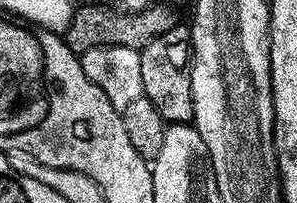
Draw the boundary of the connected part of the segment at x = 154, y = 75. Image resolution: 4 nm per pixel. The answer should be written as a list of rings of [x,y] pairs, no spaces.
[[[172,25],[164,34],[139,51],[141,56],[141,84],[143,97],[150,100],[153,108],[161,112],[164,123],[190,123],[193,112],[193,92],[191,91],[191,31],[186,25]]]

